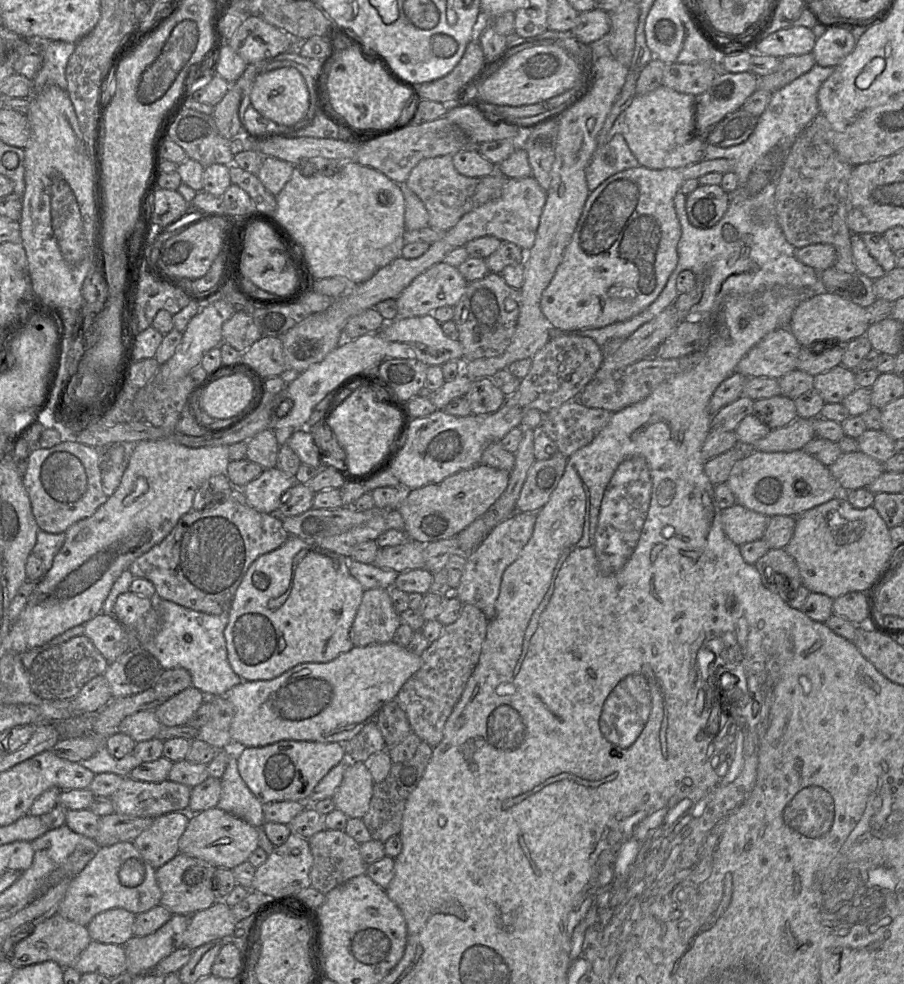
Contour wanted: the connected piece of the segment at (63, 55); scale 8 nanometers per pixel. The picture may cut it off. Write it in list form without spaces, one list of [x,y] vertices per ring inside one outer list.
[[[47,41],[41,68],[33,79],[34,91],[52,85],[67,90],[66,67],[75,46],[72,42]]]

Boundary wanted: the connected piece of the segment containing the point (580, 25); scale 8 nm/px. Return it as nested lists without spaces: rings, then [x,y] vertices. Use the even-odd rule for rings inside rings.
[[[594,8],[591,11],[579,13],[577,24],[571,32],[580,43],[589,45],[608,34],[610,28],[610,14]]]

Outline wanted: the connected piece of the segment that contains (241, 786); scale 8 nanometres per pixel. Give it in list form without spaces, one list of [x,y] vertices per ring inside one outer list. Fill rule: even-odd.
[[[235,748],[223,749],[219,751],[226,751],[228,753],[228,763],[224,774],[220,779],[221,794],[217,808],[220,808],[227,813],[243,819],[256,828],[262,828],[263,824],[265,823],[263,804],[255,797],[255,795],[250,791],[245,782],[242,780],[237,768]]]

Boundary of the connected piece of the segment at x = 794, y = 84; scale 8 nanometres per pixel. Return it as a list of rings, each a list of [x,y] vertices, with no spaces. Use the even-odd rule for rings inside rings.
[[[817,63],[806,73],[794,79],[789,84],[775,91],[771,95],[766,110],[758,116],[756,127],[744,142],[730,146],[718,147],[707,144],[705,159],[729,159],[734,164],[734,173],[738,178],[738,186],[744,184],[757,161],[772,148],[785,151],[785,158],[789,149],[803,132],[804,128],[820,113],[818,91],[823,82],[833,73],[835,67],[822,67]]]

